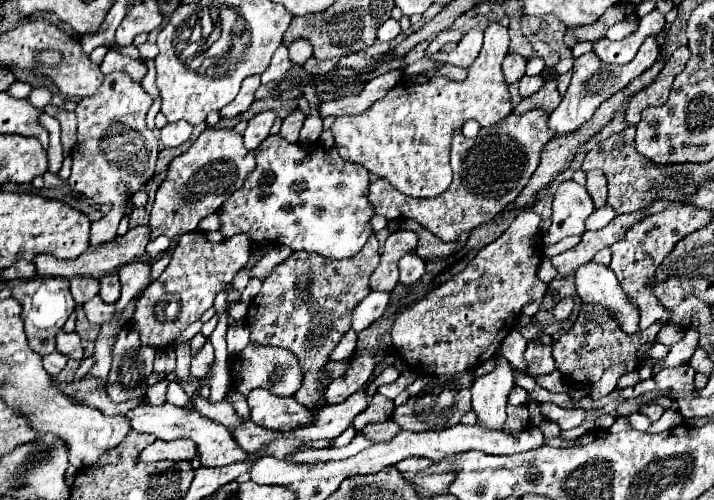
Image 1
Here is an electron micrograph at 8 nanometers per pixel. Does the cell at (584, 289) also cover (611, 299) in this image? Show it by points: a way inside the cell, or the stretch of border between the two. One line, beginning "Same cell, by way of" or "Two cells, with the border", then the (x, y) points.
Same cell, by way of (608, 289)

